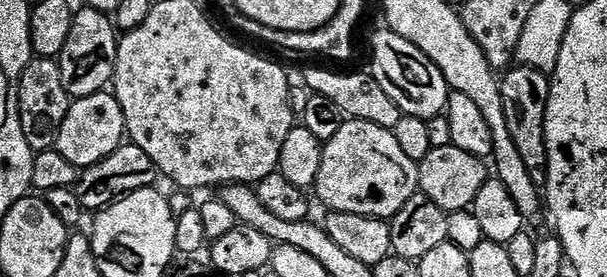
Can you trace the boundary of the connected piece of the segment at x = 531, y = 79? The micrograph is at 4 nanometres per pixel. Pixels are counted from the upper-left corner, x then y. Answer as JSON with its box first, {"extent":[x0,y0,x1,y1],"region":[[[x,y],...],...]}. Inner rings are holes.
{"extent":[502,65,551,188],"region":[[[516,65],[502,75],[503,103],[505,104],[505,122],[509,124],[509,134],[529,168],[536,186],[543,188],[547,184],[547,140],[545,138],[545,120],[547,105],[551,95],[551,78],[542,70],[533,66]]]}

